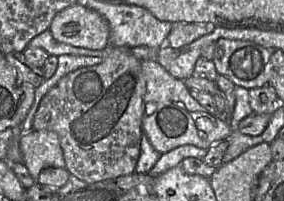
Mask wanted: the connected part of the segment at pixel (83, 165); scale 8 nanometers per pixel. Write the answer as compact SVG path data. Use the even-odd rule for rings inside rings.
M112 47L100 64L66 74L41 99L33 129L58 135L66 169L79 180L95 183L135 172L146 92L141 61L131 48Z

